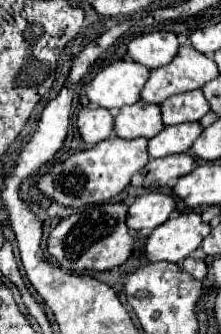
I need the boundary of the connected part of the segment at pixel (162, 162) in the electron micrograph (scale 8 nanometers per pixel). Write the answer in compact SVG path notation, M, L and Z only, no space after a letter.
M188 153L150 159L144 167L144 187L174 187L182 175L194 169L194 163L196 161Z

